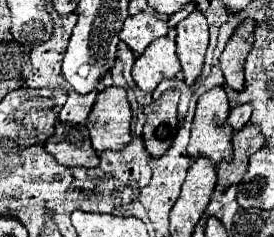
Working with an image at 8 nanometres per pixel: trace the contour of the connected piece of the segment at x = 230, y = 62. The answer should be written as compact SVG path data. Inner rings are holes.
M252 18L244 20L238 30L232 34L232 38L228 40L222 56L220 56L220 66L226 78L226 84L230 88L234 88L236 92L244 90L244 62L248 52L252 50L252 42L254 42L254 28L256 22Z

